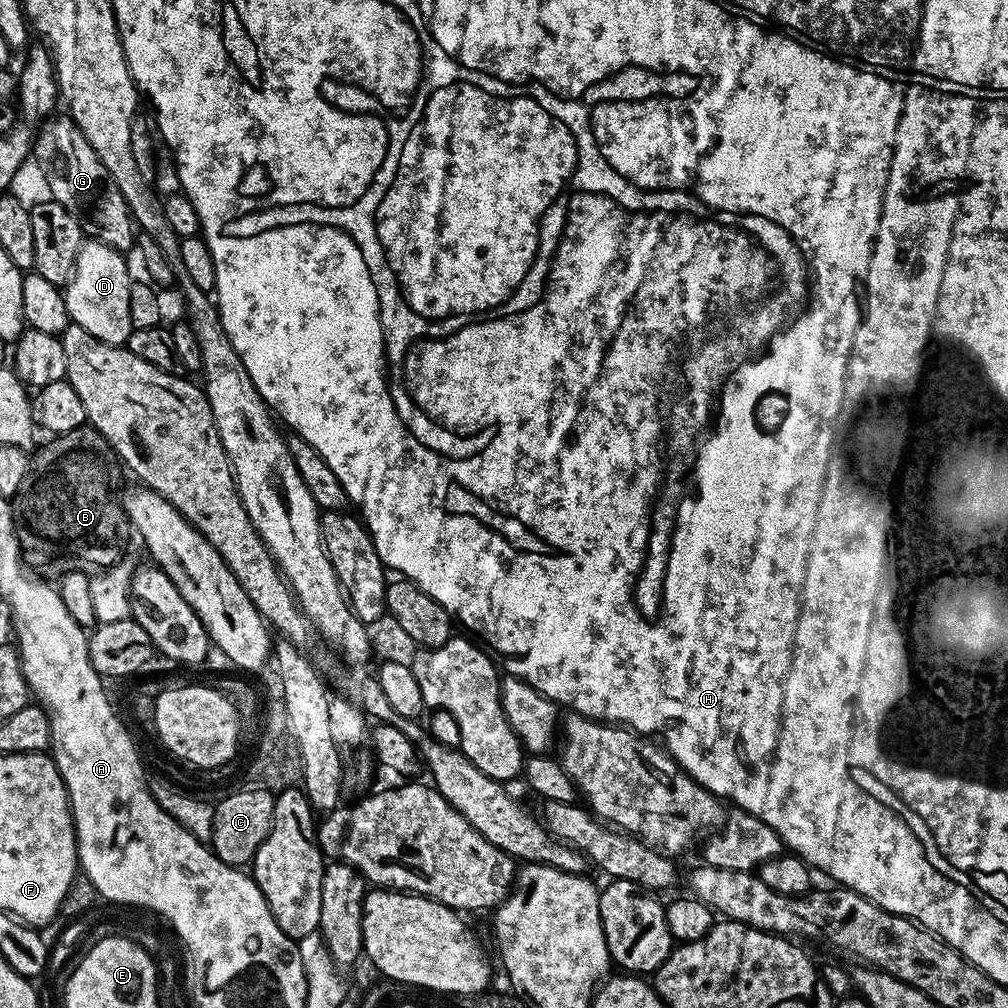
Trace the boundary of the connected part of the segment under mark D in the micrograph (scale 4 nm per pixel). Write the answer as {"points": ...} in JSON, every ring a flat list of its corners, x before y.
{"points":[[87,239,80,247,75,270,64,290,64,301,71,323,82,326,96,340,108,345,125,345,133,330,129,304,132,277,124,259,125,255,112,247]]}

